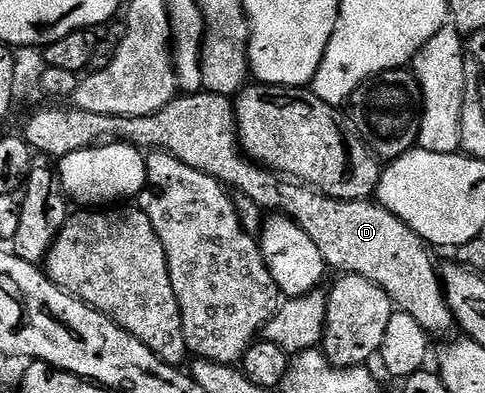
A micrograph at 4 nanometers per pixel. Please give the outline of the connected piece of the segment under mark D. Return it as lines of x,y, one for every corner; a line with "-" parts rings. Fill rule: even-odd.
204,89
195,95
178,94
176,99
171,100
163,109
151,113
147,117
131,117
130,115
104,115
103,113
87,113
83,109
72,105
45,105
42,111
37,111
25,123
23,137
29,142
37,155
48,155
54,161
60,161
67,157
67,153
79,153
79,149
88,147
100,147
106,143
129,143
133,147
139,147
146,152
166,151
169,155
185,165
191,165
191,169
199,169
199,173
207,173
215,177
226,188
234,192
246,194
255,201
255,205
269,213
280,213
293,219
319,245
319,253
323,253
326,264
334,267
334,272
347,275
367,277
367,281
375,281
391,297
394,308
403,313
411,313
419,325
430,333
436,331
454,330
453,314
445,300
445,289
441,285
438,264
433,264
429,256
430,248
424,239
421,239
409,228
395,213
391,213
386,207
382,207
376,201
368,199
356,199
355,201
343,201
342,199
329,199
313,187
306,187
304,183
298,183
286,176
278,175
276,171
262,167
261,164
250,159
241,149
241,141
237,137
237,112
235,103
228,95
216,95

